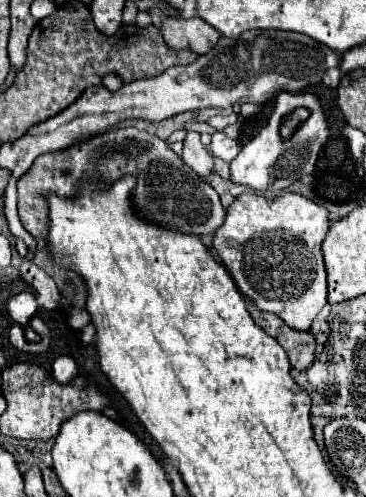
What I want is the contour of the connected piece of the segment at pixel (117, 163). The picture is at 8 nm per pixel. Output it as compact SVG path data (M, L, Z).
M113 129L103 135L91 137L89 141L75 143L67 149L37 157L31 169L17 183L19 219L33 237L45 239L47 221L49 221L47 203L43 197L45 193L59 193L61 197L73 197L77 193L75 187L77 181L95 177L103 185L109 185L109 181L117 181L127 173L137 177L133 203L139 215L149 219L151 223L195 235L215 233L221 227L225 219L225 209L219 201L217 191L203 177L197 177L197 173L189 169L183 163L183 159L171 151L171 147L165 141L139 129Z

